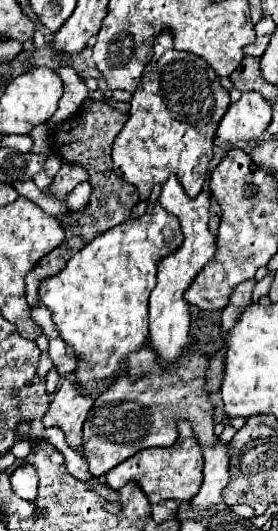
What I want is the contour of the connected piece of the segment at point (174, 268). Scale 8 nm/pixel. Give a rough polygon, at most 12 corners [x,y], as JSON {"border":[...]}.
{"border":[[176,175],[158,203],[182,245],[158,263],[146,347],[174,363],[188,341],[184,291],[214,257],[210,193],[188,197]]}

